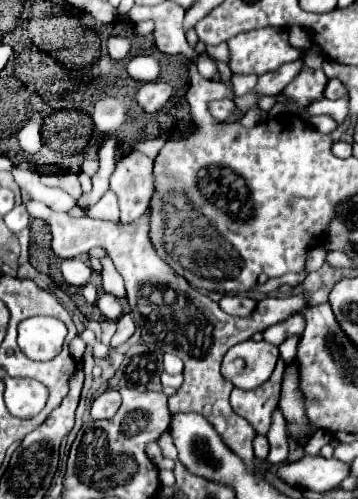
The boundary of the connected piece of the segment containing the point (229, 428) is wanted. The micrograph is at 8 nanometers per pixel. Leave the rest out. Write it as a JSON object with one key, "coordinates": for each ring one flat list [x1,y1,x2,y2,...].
{"coordinates":[[30,200,26,204,30,216,38,216,50,224,52,230,52,250,60,258,76,258,80,254,90,252,96,246,108,250,114,260,116,270,122,274,128,292,128,304,132,308,132,318,136,326,142,330,142,338,146,342,158,342,162,350,176,354,184,362,184,384,176,394,168,398,170,414,178,412,198,412,202,414,214,430,220,434,224,444,240,458,244,464,254,460,252,454,252,436,254,428,230,406,230,390,234,388,220,374,220,362,232,346,246,342,254,332,264,332,272,324,280,324,286,318,300,314,308,308,308,292,302,290,294,296,284,298,264,298,258,302,256,314,248,318,234,318,220,310,220,306,192,288,182,276,178,276,164,260,158,258,150,240,148,240,148,212,134,224,112,224,94,220,88,216,74,218,64,212,50,210,44,202]]}

